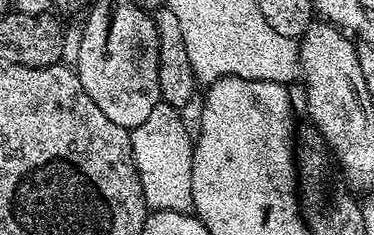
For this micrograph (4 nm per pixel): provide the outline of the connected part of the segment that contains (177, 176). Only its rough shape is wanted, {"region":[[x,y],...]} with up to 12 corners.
{"region":[[161,101],[130,131],[152,211],[192,207],[192,148]]}

